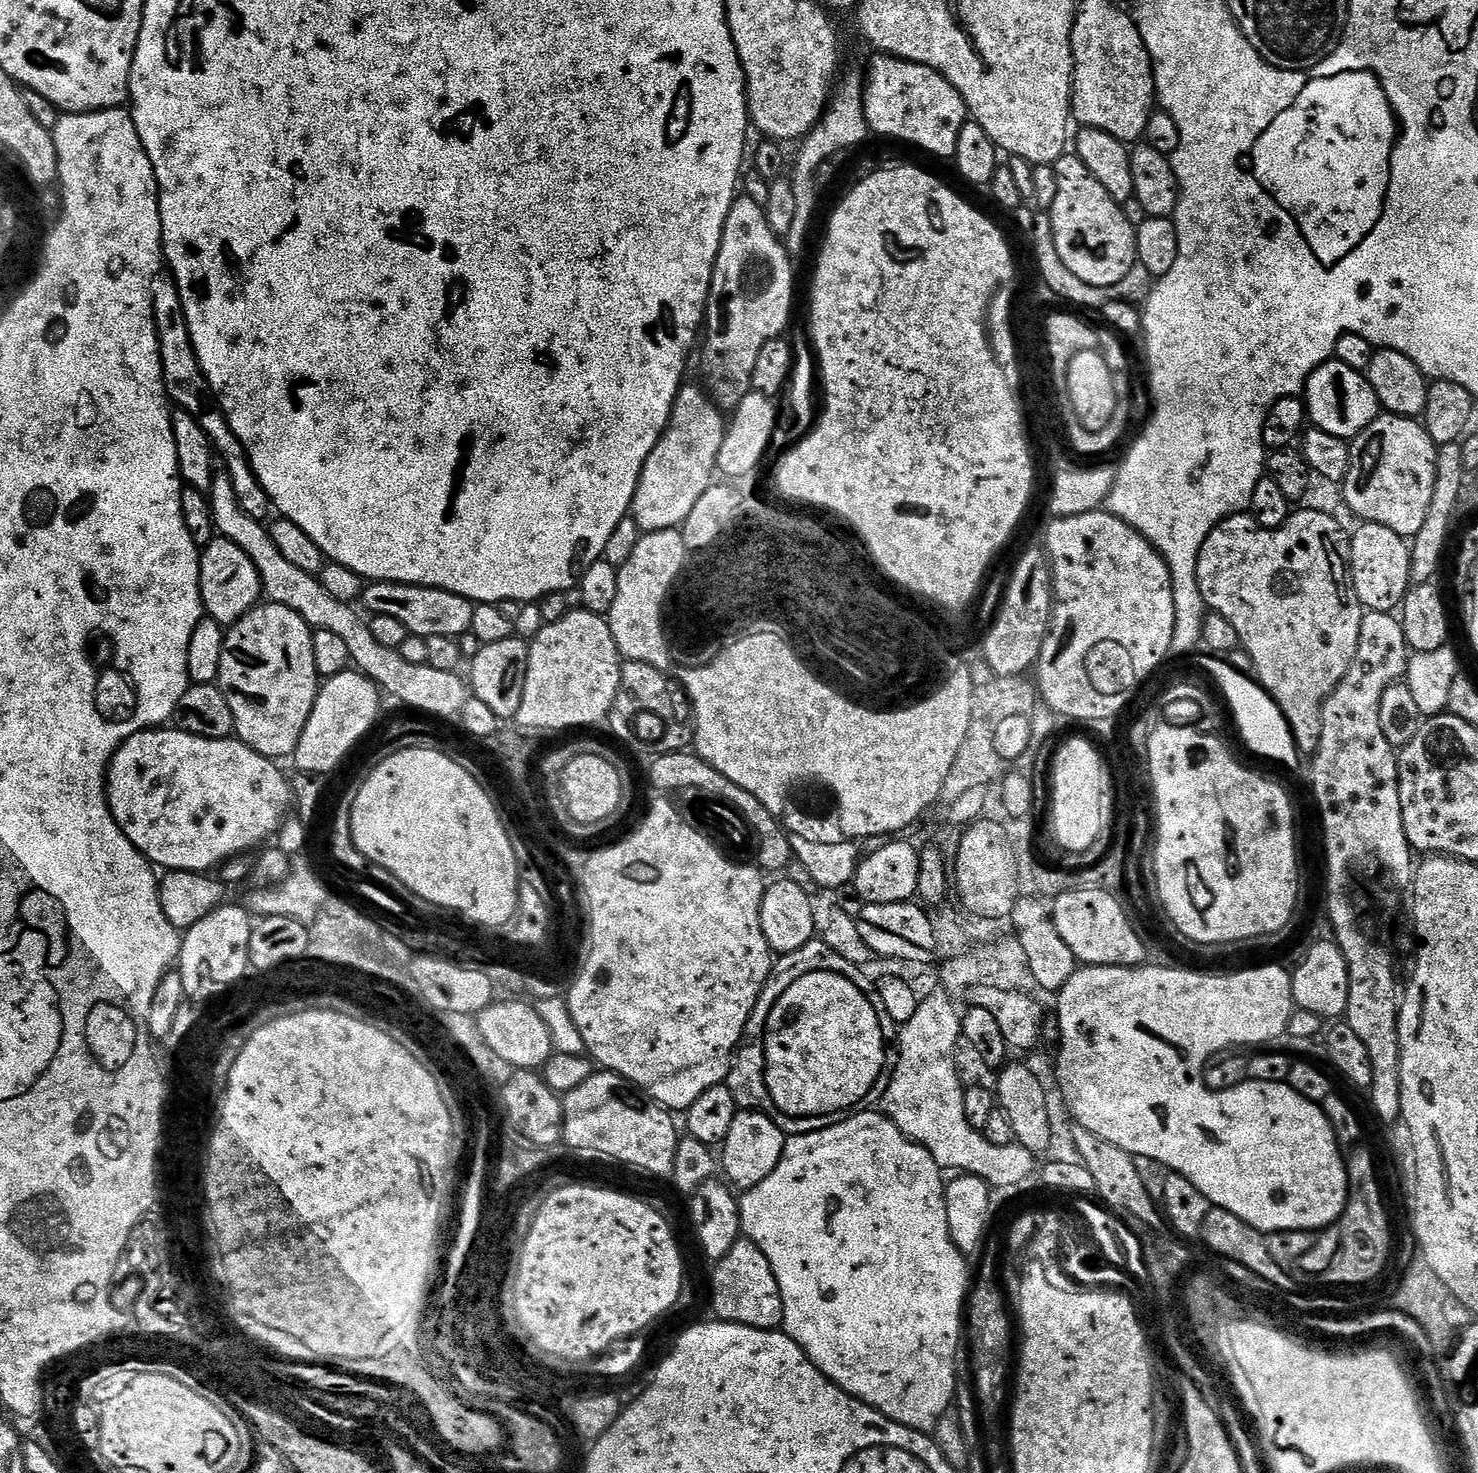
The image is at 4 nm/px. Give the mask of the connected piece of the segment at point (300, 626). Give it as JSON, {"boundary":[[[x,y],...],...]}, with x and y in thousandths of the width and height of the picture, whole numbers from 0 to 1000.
{"boundary":[[[177,409],[152,430],[147,466],[153,477],[156,477],[159,499],[171,510],[185,517],[189,517],[191,513],[197,514],[200,511],[202,501],[204,501],[204,496],[207,496],[210,482],[212,482],[214,472],[217,470],[218,460],[212,452],[211,430],[212,427],[199,414],[192,411]]]}

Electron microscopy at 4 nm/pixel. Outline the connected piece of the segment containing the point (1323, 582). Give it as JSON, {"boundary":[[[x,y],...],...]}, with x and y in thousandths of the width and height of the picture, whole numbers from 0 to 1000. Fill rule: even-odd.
{"boundary":[[[882,345],[880,348],[880,346],[875,347],[874,350],[871,351],[871,354],[864,358],[851,357],[851,354],[844,349],[830,350],[826,356],[821,357],[821,360],[819,360],[819,363],[816,365],[816,368],[813,368],[811,376],[811,387],[809,388],[811,401],[815,407],[815,413],[818,416],[823,416],[827,420],[829,420],[829,422],[832,422],[833,425],[837,428],[839,440],[846,447],[849,462],[853,467],[855,467],[856,471],[864,478],[865,482],[869,486],[869,489],[872,492],[878,508],[882,512],[883,511],[885,511],[884,512],[890,511],[892,504],[894,501],[896,478],[905,466],[905,463],[908,463],[908,460],[911,460],[911,455],[913,455],[913,449],[916,449],[916,441],[919,441],[919,430],[922,428],[922,420],[924,414],[920,411],[919,403],[916,403],[915,400],[915,392],[912,382],[913,369],[913,362],[911,360],[909,362],[909,357],[900,348],[892,348],[890,345]],[[868,396],[871,400],[869,403],[866,403],[866,399]]]}

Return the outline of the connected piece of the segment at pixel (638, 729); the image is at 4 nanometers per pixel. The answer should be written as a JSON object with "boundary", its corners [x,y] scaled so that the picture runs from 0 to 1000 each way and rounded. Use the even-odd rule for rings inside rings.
{"boundary":[[[424,449],[419,454],[419,468],[418,471],[415,474],[415,479],[411,483],[411,488],[410,489],[411,494],[414,494],[414,497],[426,508],[428,511],[431,511],[433,513],[438,513],[438,515],[443,515],[445,513],[450,513],[454,511],[462,511],[466,507],[467,503],[470,500],[470,494],[467,491],[467,479],[465,477],[465,472],[459,464],[457,461],[454,462],[454,458],[452,456],[447,456],[445,454],[443,454],[442,452],[435,451],[432,449]]]}

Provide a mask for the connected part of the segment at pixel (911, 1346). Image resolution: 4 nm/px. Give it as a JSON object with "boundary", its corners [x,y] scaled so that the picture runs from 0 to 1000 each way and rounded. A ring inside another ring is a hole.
{"boundary":[[[579,754],[574,756],[572,762],[569,762],[566,764],[561,764],[558,767],[551,767],[550,769],[545,769],[542,771],[534,771],[530,775],[529,786],[526,789],[526,792],[524,792],[521,800],[516,800],[516,802],[513,802],[513,805],[505,807],[499,815],[501,820],[501,836],[518,853],[521,858],[521,862],[524,864],[524,868],[526,869],[526,876],[529,878],[529,889],[530,890],[529,904],[537,911],[540,911],[540,914],[547,921],[547,924],[559,936],[563,938],[563,939],[574,946],[574,947],[583,950],[584,953],[587,953],[589,956],[593,957],[593,959],[596,959],[601,963],[606,964],[608,967],[612,967],[614,969],[620,971],[630,970],[633,965],[645,955],[645,948],[648,943],[648,938],[647,938],[647,917],[651,915],[651,900],[654,896],[654,883],[656,876],[656,866],[655,869],[654,858],[656,856],[654,855],[653,851],[650,850],[649,847],[643,842],[643,834],[641,832],[640,816],[639,815],[640,801],[636,799],[636,798],[637,798],[637,792],[635,789],[632,789],[631,784],[624,777],[620,777],[617,774],[615,774],[614,771],[612,771],[610,767],[608,767],[608,764],[605,764],[605,762],[602,762],[597,754]]]}

